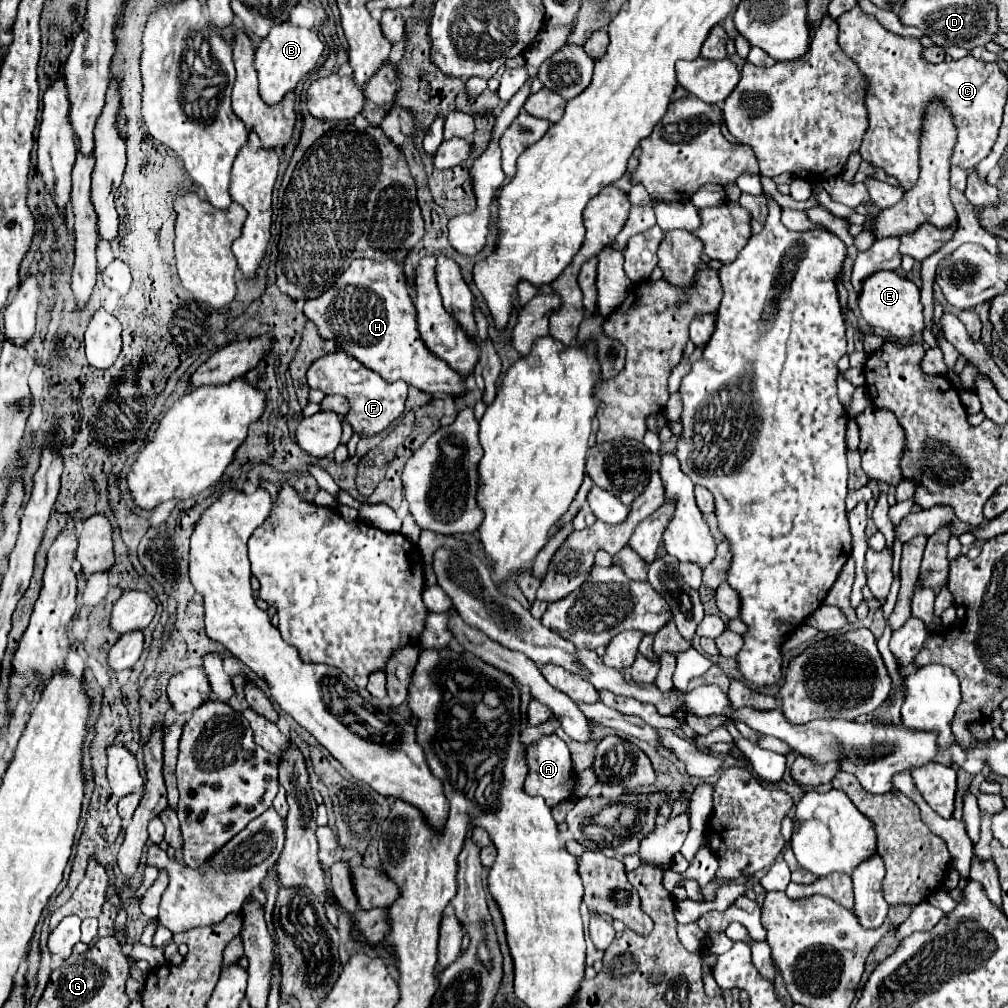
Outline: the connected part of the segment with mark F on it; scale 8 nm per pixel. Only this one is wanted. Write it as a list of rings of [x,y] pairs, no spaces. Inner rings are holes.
[[[342,350],[334,352],[334,354],[326,354],[310,366],[308,386],[318,388],[324,394],[346,396],[350,402],[350,412],[344,420],[354,428],[354,432],[362,432],[364,436],[372,436],[376,432],[382,432],[388,424],[392,424],[402,414],[406,394],[408,394],[406,382],[402,382],[402,380],[386,382],[374,370],[366,368],[362,362],[354,360],[352,356],[344,354]]]

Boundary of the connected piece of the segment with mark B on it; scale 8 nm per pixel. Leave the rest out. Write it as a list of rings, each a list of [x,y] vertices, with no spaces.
[[[290,22],[276,24],[270,30],[270,34],[260,42],[256,50],[256,58],[254,58],[254,66],[260,80],[260,98],[268,106],[276,106],[278,102],[282,102],[284,96],[294,92],[298,82],[316,68],[322,56],[322,50],[324,46],[318,40],[318,34],[314,30],[294,28]]]

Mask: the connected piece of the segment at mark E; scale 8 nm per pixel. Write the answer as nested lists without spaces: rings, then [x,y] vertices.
[[[876,272],[868,276],[862,284],[858,306],[862,312],[862,318],[872,326],[872,328],[882,328],[890,332],[896,340],[906,340],[912,338],[914,334],[920,334],[924,330],[922,322],[922,302],[920,302],[920,288],[904,278],[898,276],[896,272]]]

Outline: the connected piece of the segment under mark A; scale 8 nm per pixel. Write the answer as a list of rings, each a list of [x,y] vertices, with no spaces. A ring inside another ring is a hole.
[[[556,734],[528,744],[526,760],[528,760],[528,778],[524,782],[524,790],[530,796],[542,796],[550,808],[574,796],[576,772],[574,772],[572,756],[570,756],[568,746]]]

